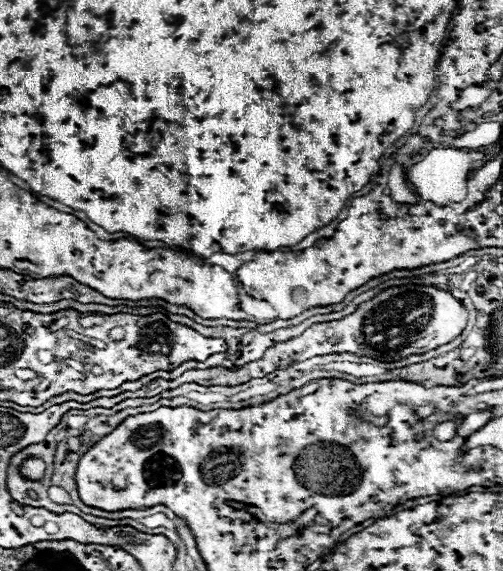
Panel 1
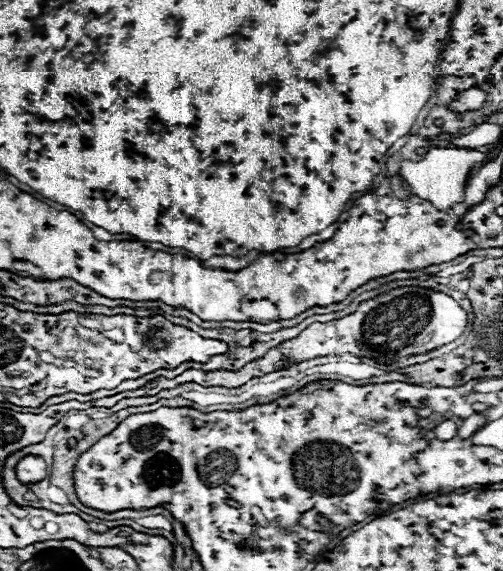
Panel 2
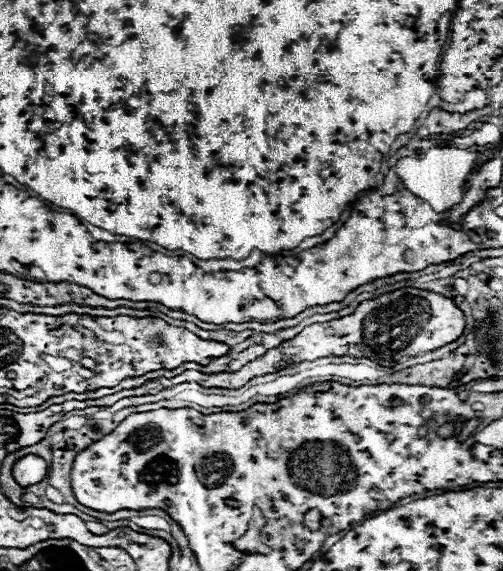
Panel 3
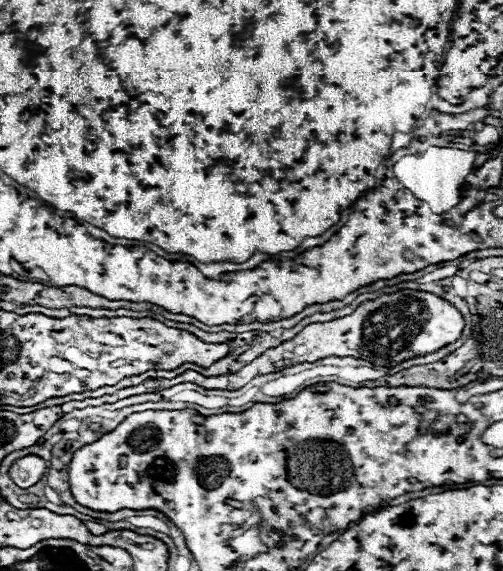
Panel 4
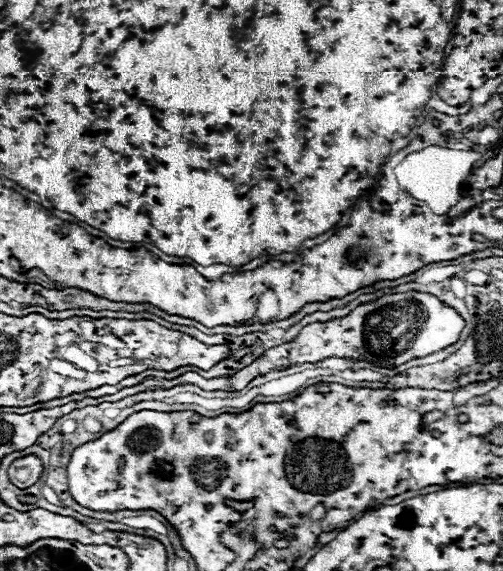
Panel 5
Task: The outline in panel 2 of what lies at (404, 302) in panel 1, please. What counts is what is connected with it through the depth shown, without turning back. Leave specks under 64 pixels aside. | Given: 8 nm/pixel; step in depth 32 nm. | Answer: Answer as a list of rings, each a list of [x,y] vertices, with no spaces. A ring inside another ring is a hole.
[[[404,286],[394,288],[384,294],[378,294],[372,300],[366,300],[358,306],[354,314],[348,314],[340,320],[332,322],[316,322],[308,326],[302,334],[298,334],[292,340],[286,340],[274,348],[270,348],[260,360],[248,362],[244,368],[232,372],[232,370],[186,370],[174,380],[156,378],[148,382],[146,386],[138,390],[120,392],[116,396],[106,396],[100,400],[90,400],[92,406],[108,406],[112,408],[122,398],[138,398],[138,396],[156,396],[162,390],[176,388],[184,382],[196,382],[200,386],[226,386],[226,388],[238,388],[246,384],[252,378],[260,378],[264,374],[270,374],[274,370],[282,370],[292,366],[294,362],[310,360],[314,356],[328,356],[328,354],[354,354],[354,356],[366,356],[372,360],[378,360],[380,364],[392,364],[398,362],[402,356],[414,356],[430,352],[438,346],[444,346],[452,340],[456,340],[464,328],[466,328],[466,310],[448,294],[436,292],[432,288],[418,288],[418,286]]]

